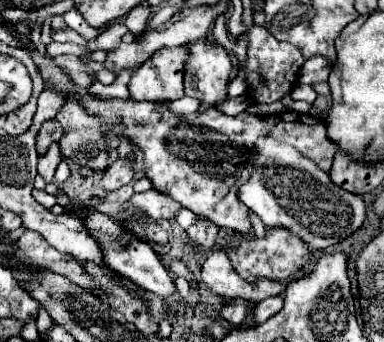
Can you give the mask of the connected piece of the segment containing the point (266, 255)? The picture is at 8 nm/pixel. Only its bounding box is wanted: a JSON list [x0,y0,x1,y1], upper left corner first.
[224,226,312,284]

